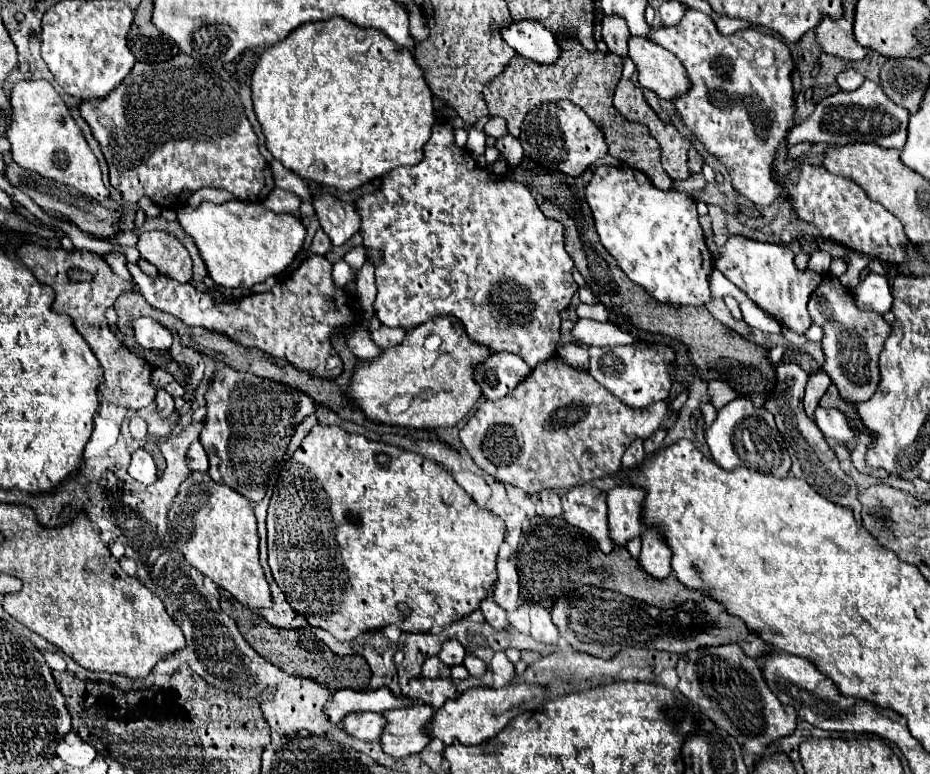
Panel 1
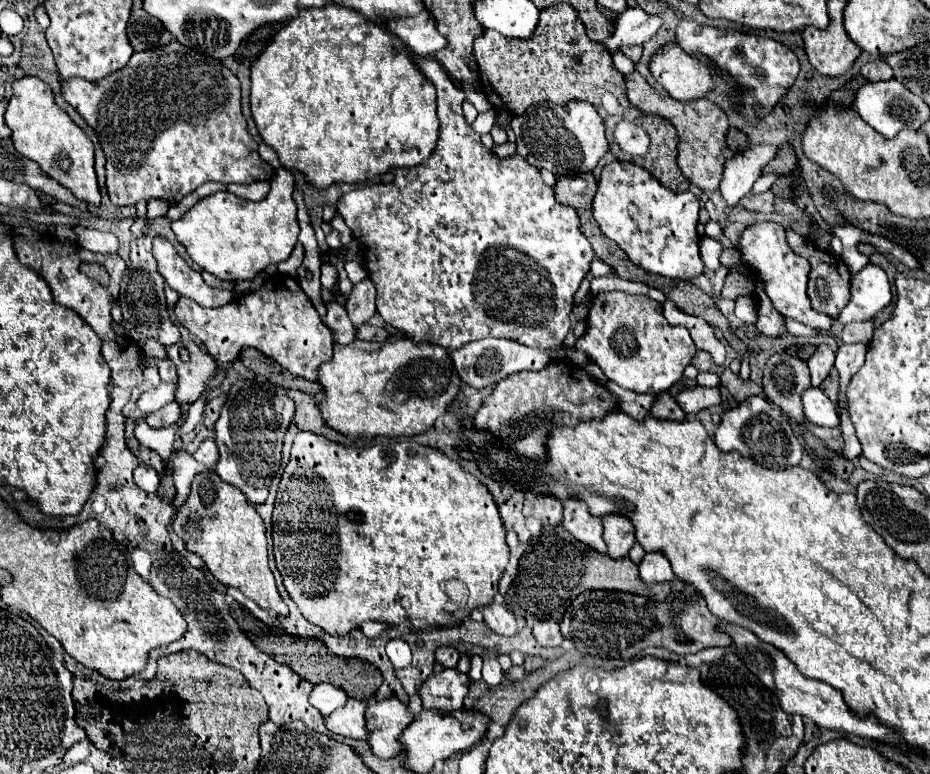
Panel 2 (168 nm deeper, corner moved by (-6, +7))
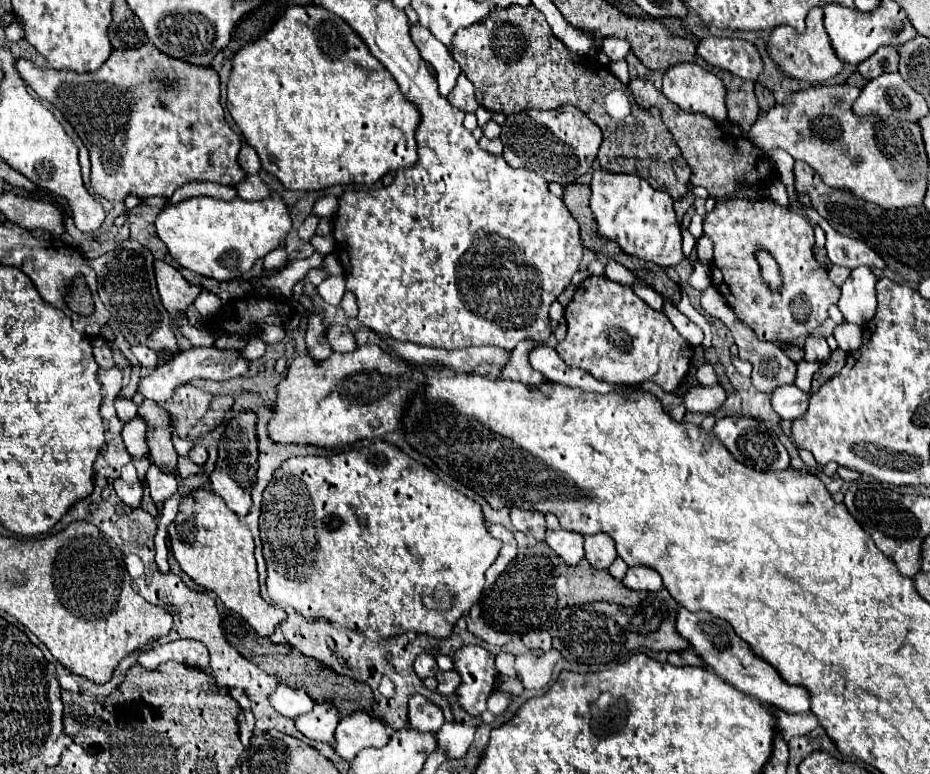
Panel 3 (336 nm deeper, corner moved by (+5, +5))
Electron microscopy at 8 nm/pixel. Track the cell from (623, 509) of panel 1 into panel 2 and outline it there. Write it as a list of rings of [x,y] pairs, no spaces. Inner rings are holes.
[[[613,514],[613,516],[605,516],[603,518],[603,528],[605,528],[605,542],[607,542],[607,554],[611,558],[621,558],[627,556],[629,548],[635,544],[635,532],[633,532],[633,524],[629,518]]]

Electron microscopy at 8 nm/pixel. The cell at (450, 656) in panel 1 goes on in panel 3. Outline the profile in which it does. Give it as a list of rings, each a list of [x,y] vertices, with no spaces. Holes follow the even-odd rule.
[[[420,654],[420,656],[416,658],[416,662],[414,662],[414,672],[416,672],[416,676],[422,678],[422,680],[434,676],[434,674],[438,672],[438,666],[436,666],[434,656],[430,656],[430,654]]]

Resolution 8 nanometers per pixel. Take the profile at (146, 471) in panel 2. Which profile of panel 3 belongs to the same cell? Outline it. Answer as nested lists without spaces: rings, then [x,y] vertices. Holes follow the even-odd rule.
[[[118,478],[114,482],[114,492],[118,494],[118,498],[130,506],[130,508],[138,508],[142,502],[142,486],[138,482],[124,482],[122,478]]]

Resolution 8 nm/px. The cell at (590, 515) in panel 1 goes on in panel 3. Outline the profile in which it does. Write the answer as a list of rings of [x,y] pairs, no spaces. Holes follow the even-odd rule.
[[[546,514],[546,544],[568,564],[574,566],[584,558],[582,534],[566,532],[554,514]]]

